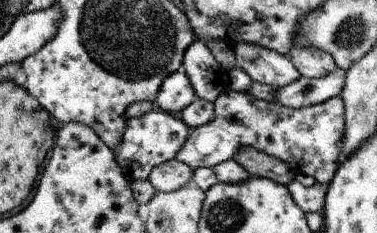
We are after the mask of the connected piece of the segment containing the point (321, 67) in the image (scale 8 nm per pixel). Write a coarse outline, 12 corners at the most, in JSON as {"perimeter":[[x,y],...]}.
{"perimeter":[[294,45],[288,53],[301,77],[320,79],[336,71],[329,53]]}

